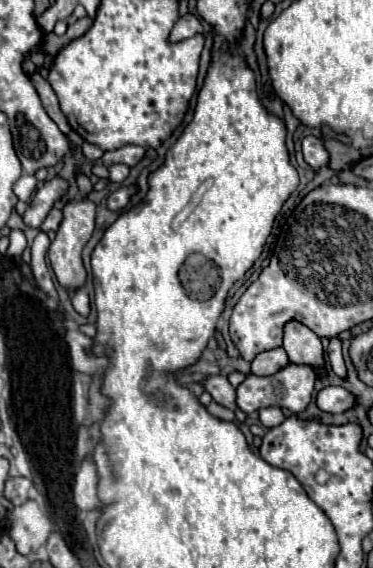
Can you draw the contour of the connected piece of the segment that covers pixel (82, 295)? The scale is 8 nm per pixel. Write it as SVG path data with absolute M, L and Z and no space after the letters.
M79 289L79 291L73 293L73 307L75 307L75 311L77 311L79 315L83 315L83 317L89 315L91 305L89 305L89 295L87 295L85 289Z

